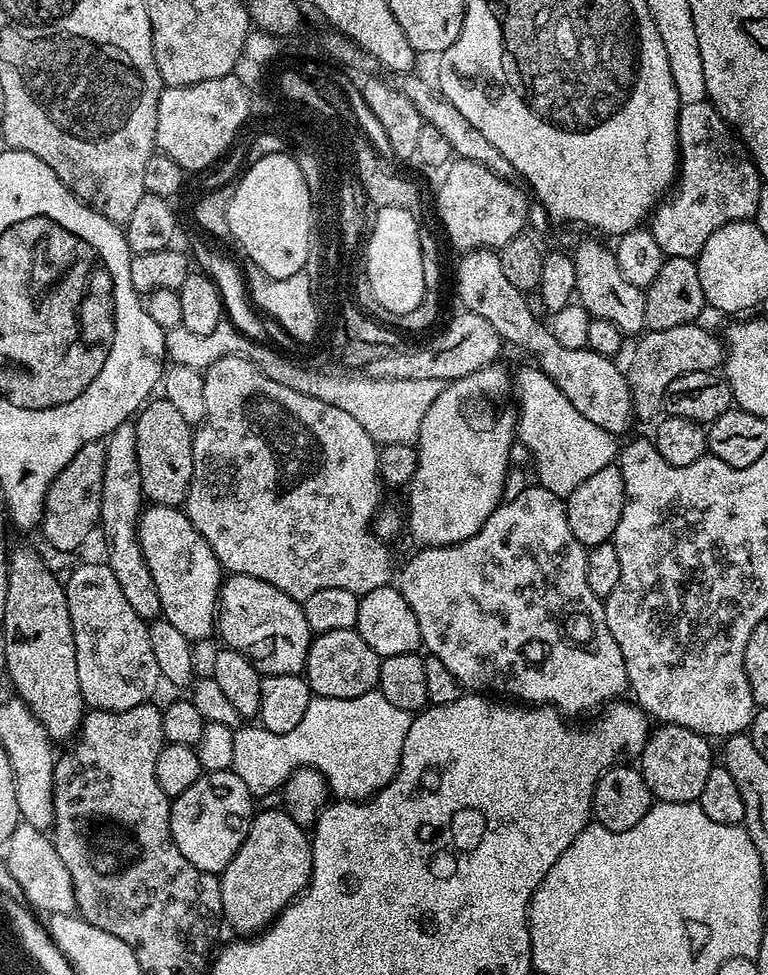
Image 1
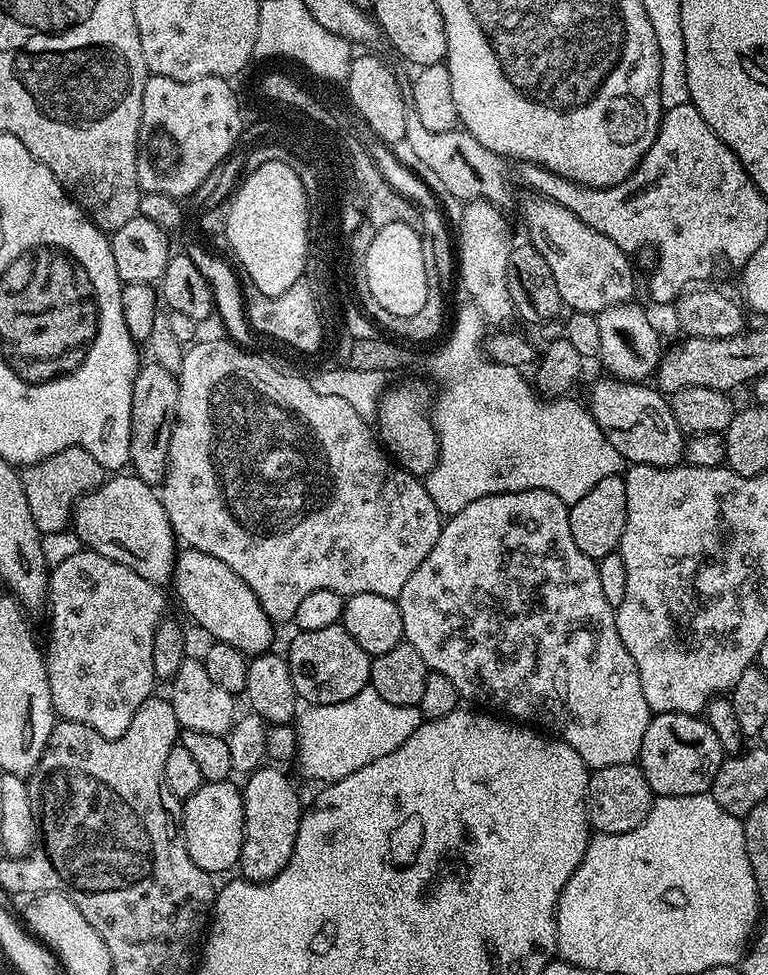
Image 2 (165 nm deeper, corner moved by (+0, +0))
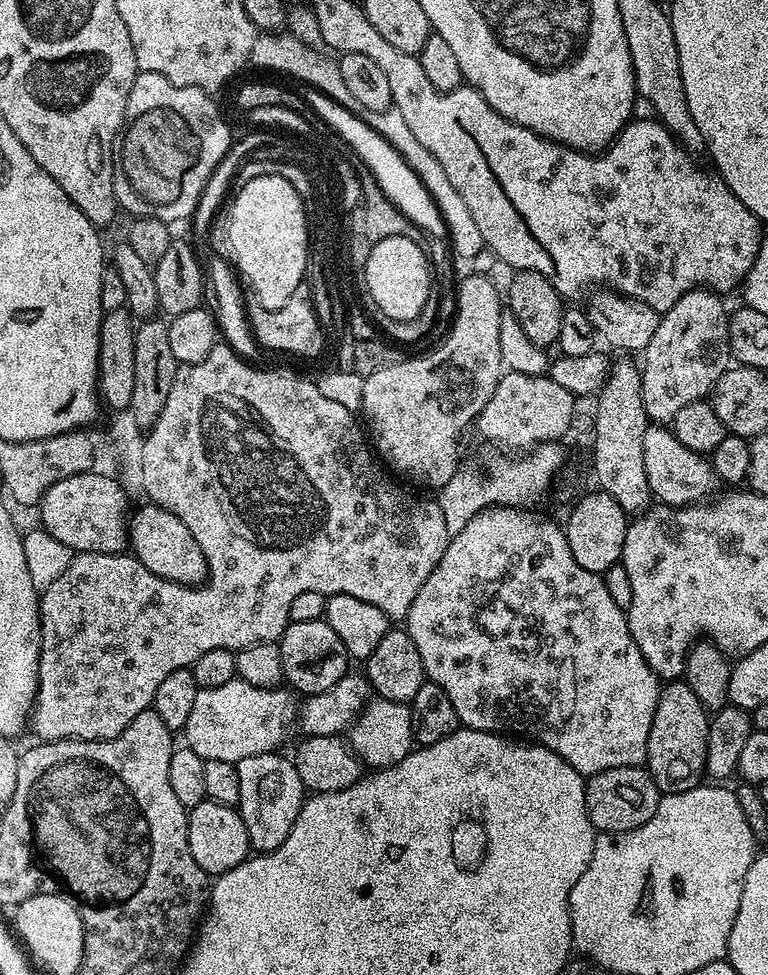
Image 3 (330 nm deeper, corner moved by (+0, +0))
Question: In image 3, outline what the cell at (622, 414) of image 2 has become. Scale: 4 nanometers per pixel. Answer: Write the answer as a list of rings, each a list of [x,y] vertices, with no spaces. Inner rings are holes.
[[[649,426],[642,442],[642,450],[646,458],[646,482],[659,503],[681,508],[683,504],[707,501],[717,491],[715,488],[718,488],[718,481],[711,463],[701,453],[686,450],[686,446],[678,442],[671,427]]]

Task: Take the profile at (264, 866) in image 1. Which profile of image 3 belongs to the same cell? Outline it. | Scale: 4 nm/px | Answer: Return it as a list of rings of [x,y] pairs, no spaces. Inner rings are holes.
[[[279,751],[263,752],[242,758],[236,764],[240,795],[238,811],[246,826],[249,845],[257,853],[273,852],[286,842],[286,834],[290,834],[306,799],[306,789],[295,763],[280,755]]]

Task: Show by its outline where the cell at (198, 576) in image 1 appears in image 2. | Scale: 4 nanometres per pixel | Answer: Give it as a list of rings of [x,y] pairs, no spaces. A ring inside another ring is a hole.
[[[124,474],[113,475],[116,476],[113,480],[112,477],[105,479],[103,484],[98,485],[93,492],[87,492],[76,504],[74,531],[79,534],[81,541],[91,551],[97,552],[102,558],[110,558],[114,562],[134,570],[134,574],[146,578],[146,582],[161,586],[167,585],[172,579],[172,570],[176,566],[178,551],[176,532],[172,529],[171,518],[168,517],[169,509],[153,485],[142,482],[142,478],[138,478],[134,474],[120,475]]]

